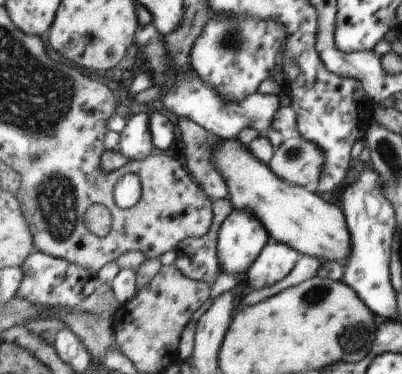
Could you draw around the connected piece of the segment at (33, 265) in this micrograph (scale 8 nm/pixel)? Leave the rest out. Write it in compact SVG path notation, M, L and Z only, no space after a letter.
M34 251L21 267L24 269L24 279L17 297L46 307L76 307L103 284L92 269L44 252Z

